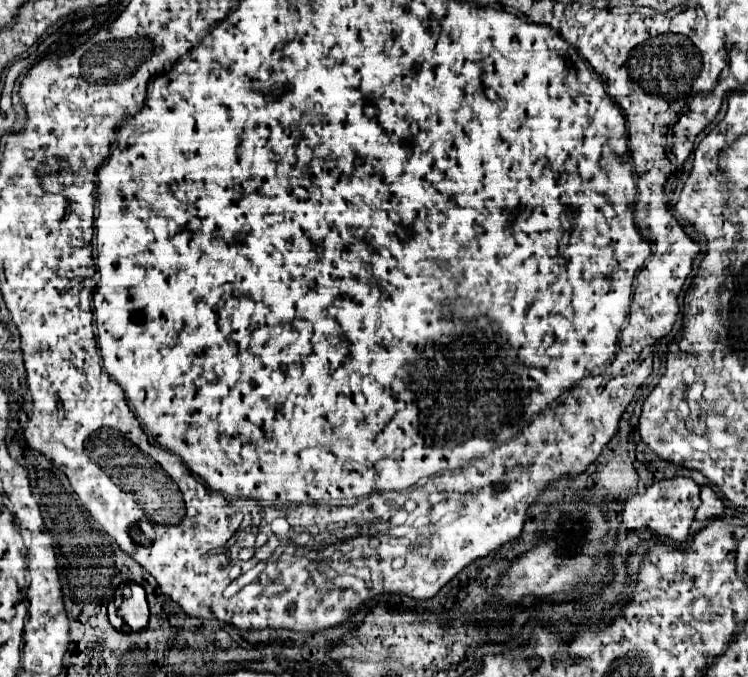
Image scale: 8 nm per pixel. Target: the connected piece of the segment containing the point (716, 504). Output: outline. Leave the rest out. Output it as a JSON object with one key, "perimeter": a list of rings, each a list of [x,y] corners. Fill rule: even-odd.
{"perimeter":[[[701,486],[701,506],[697,508],[695,518],[697,520],[711,520],[711,518],[721,516],[723,510],[725,510],[725,504],[711,490],[711,486]]]}

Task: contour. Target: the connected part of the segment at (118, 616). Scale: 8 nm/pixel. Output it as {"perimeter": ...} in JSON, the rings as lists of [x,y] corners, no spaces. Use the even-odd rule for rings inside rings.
{"perimeter":[[[123,582],[109,602],[109,622],[119,632],[137,632],[149,622],[149,606],[143,586],[137,582]]]}

